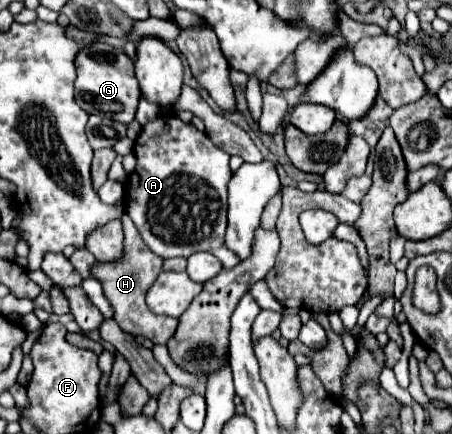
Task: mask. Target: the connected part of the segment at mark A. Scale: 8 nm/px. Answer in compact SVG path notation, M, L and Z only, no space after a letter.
M166 113L166 117L158 117L156 121L150 121L142 127L142 133L136 139L134 155L138 159L136 171L126 181L126 193L124 193L124 209L126 215L134 221L136 229L140 231L146 245L160 255L162 259L170 257L190 257L198 251L210 251L216 255L226 269L232 269L240 263L240 257L230 251L224 243L226 233L226 189L228 181L232 177L228 159L224 151L220 151L206 133L198 131L192 123L182 123L176 115Z

